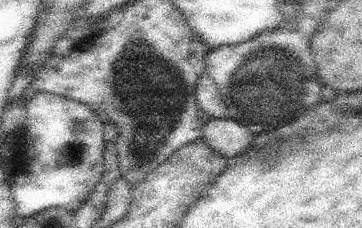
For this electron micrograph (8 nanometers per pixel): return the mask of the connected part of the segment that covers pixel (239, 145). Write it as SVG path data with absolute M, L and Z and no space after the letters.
M226 117L211 118L201 131L201 138L229 160L244 153L252 145L254 136L249 127Z

